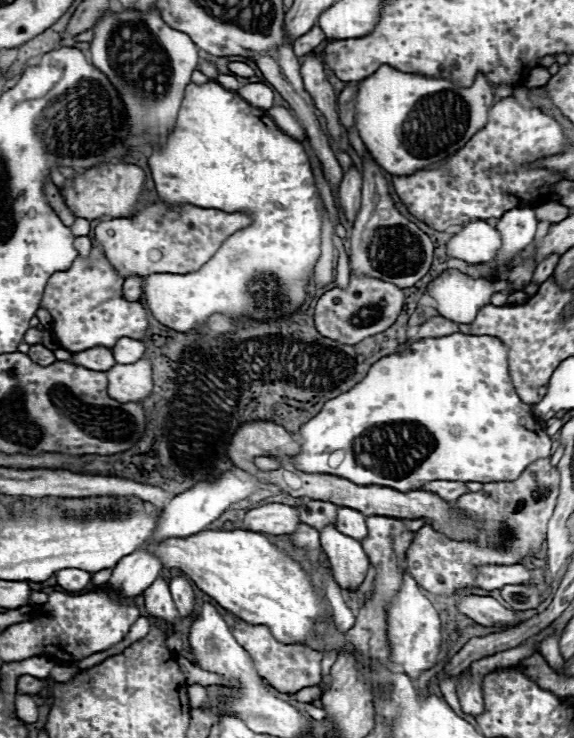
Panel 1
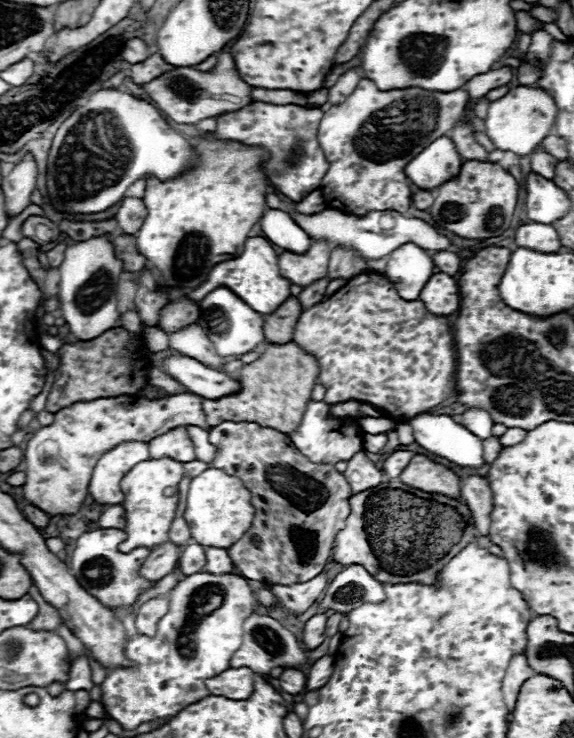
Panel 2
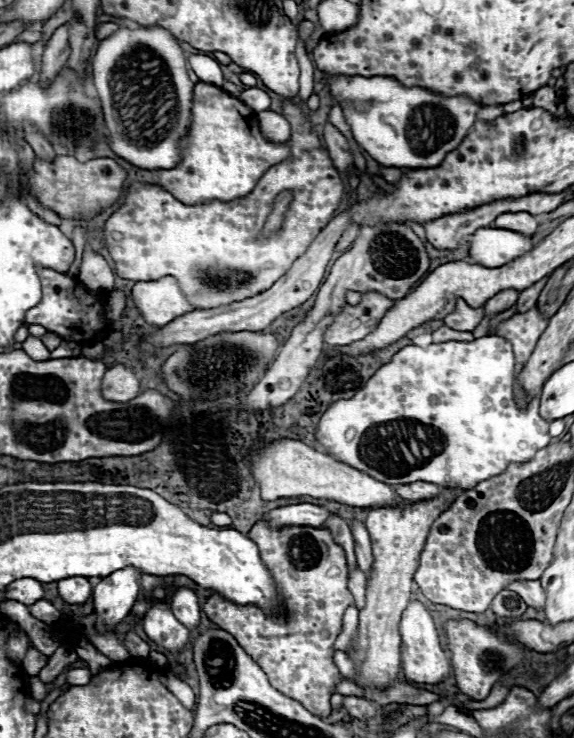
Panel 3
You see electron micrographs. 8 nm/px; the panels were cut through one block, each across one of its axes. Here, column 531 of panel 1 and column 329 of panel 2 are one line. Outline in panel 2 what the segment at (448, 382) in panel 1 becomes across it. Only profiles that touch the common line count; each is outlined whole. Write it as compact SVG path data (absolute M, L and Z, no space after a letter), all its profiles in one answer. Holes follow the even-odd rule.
M308 404L308 410L298 426L296 432L290 434L294 446L308 456L312 462L324 462L324 464L336 464L336 462L348 462L354 454L358 454L364 448L362 430L358 430L358 424L350 418L338 418L330 414L328 404Z

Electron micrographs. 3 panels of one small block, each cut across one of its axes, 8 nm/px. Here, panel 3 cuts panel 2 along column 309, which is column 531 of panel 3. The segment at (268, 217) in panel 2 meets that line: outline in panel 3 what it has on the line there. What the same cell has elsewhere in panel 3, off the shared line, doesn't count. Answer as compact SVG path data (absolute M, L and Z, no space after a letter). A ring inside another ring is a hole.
M478 228L470 240L470 258L478 264L494 268L532 250L548 234L524 236L506 228Z

